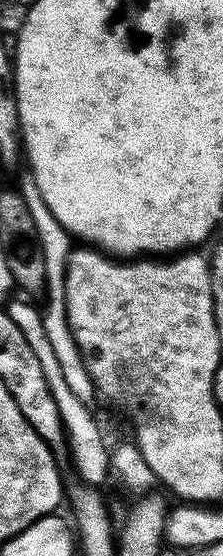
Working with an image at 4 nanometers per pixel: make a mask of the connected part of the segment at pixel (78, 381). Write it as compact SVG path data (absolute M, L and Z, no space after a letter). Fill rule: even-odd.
M29 175L24 176L21 192L25 203L28 204L29 211L32 213L37 228L36 238L46 263L47 282L45 295L49 297L49 301L47 309L43 311L44 329L49 343L51 343L51 347L55 351L55 357L57 357L61 365L63 375L65 375L65 379L69 383L69 387L77 395L79 401L89 407L97 399L97 390L84 366L82 353L72 337L71 327L67 319L67 309L64 306L64 272L67 270L67 259L73 243L70 234L67 234L61 225L51 217L51 212L45 207L45 199L41 199L41 195L37 191L37 183Z

